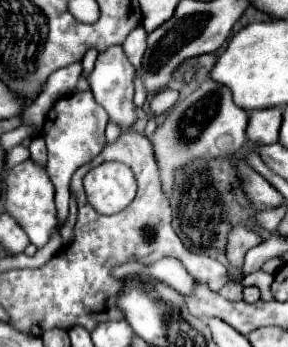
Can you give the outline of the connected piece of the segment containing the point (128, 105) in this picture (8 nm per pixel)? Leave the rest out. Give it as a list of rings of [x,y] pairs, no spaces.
[[[114,45],[98,55],[94,71],[88,75],[90,91],[94,93],[96,101],[106,109],[108,121],[118,125],[120,129],[130,129],[138,121],[136,105],[134,105],[134,73],[136,73],[136,69],[130,63],[130,59],[126,57],[122,45]]]

